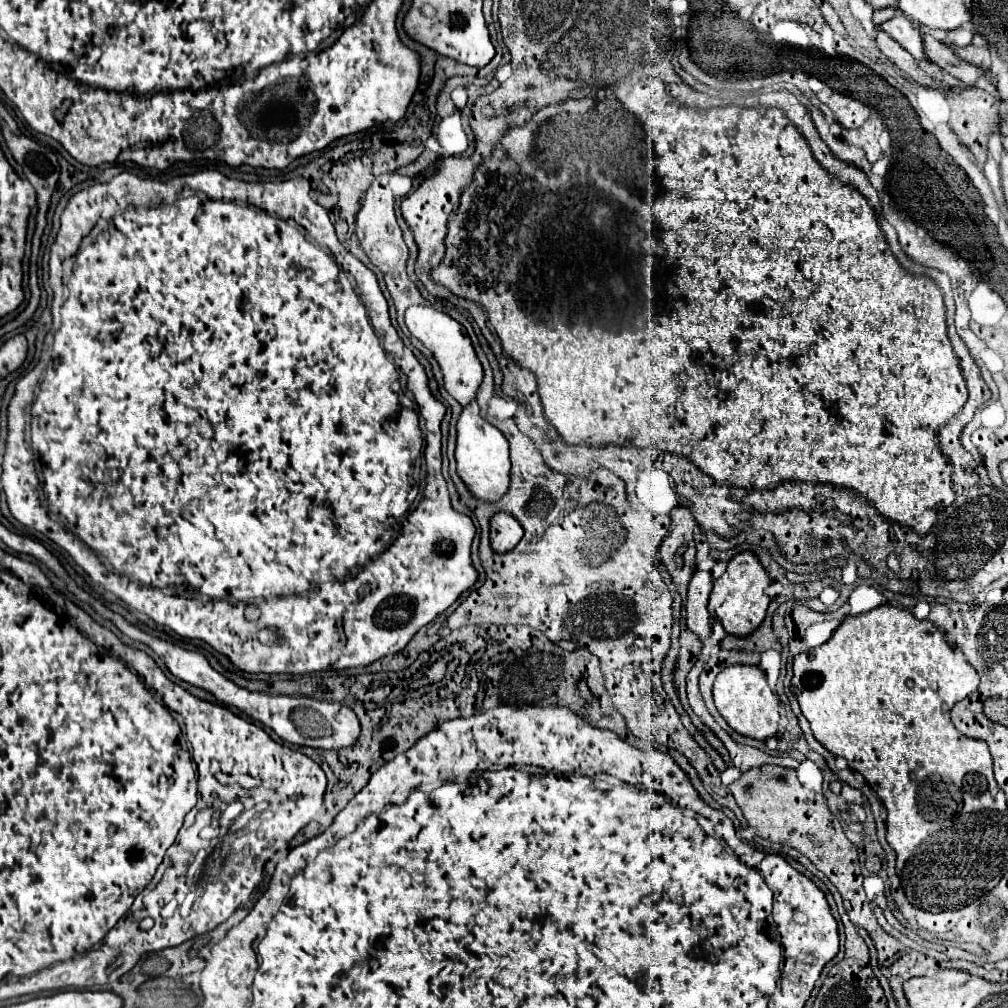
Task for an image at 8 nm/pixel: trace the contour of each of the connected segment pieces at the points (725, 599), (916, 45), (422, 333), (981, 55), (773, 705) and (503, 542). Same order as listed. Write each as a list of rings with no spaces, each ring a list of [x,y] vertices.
[[[753,551],[737,553],[727,563],[725,575],[721,575],[711,589],[711,595],[709,595],[709,613],[711,613],[711,617],[715,621],[719,621],[729,635],[745,637],[745,635],[753,633],[761,625],[761,621],[765,619],[767,605],[771,601],[769,595],[765,593],[765,589],[769,585],[771,585],[771,579],[767,577],[767,571],[763,569],[763,565],[755,557],[755,553]]]
[[[897,15],[891,21],[885,21],[879,25],[885,33],[889,33],[901,47],[905,47],[917,61],[927,59],[923,49],[923,33],[911,25],[911,21],[905,15]]]
[[[413,305],[411,309],[405,311],[405,325],[411,331],[413,337],[417,337],[427,349],[433,351],[445,379],[445,389],[455,397],[463,407],[475,397],[481,381],[483,381],[483,369],[481,363],[473,351],[471,339],[465,331],[465,327],[445,315],[443,311],[437,311],[433,307],[423,307],[423,305]]]
[[[983,43],[983,45],[967,45],[967,47],[959,47],[955,49],[955,55],[973,63],[973,65],[979,65],[983,69],[989,69],[991,67],[991,45],[989,43]]]
[[[729,665],[719,671],[713,685],[713,699],[723,719],[741,735],[753,739],[767,739],[777,733],[779,699],[767,685],[765,673],[755,665]]]
[[[499,511],[491,517],[491,547],[497,553],[505,553],[513,549],[523,537],[523,527],[511,513]]]

